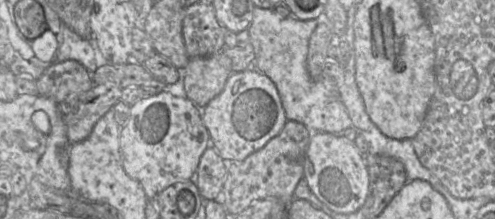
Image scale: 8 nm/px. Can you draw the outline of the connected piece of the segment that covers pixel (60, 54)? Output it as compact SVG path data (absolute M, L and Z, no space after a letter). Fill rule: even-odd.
M64 24L56 37L58 49L53 59L54 62L75 60L81 63L90 73L98 68L96 64L96 46L93 41L80 37Z

